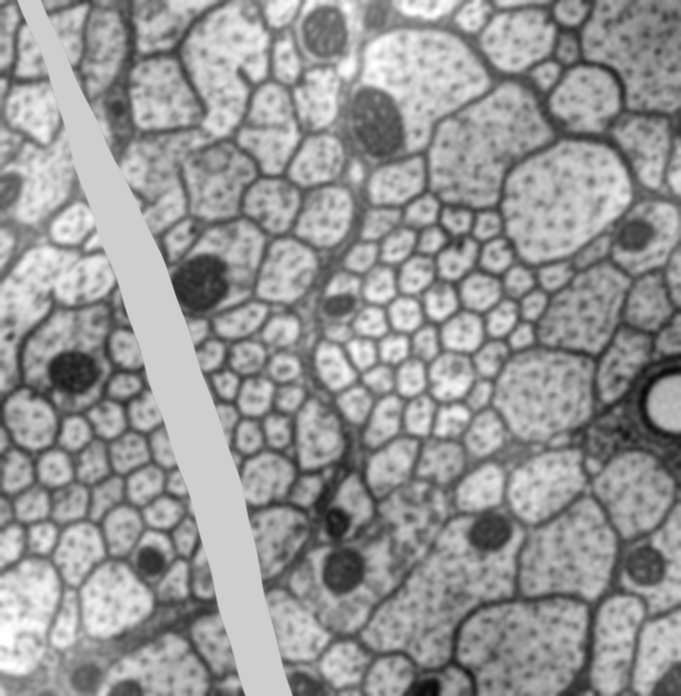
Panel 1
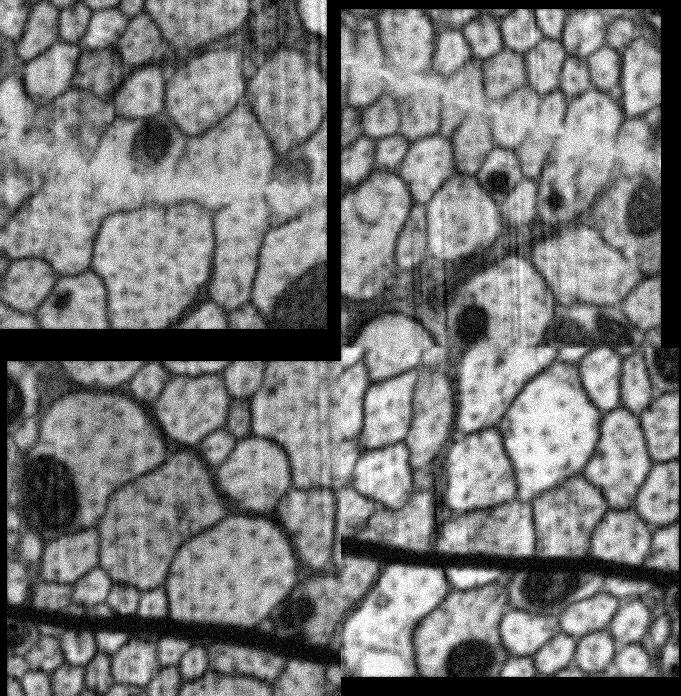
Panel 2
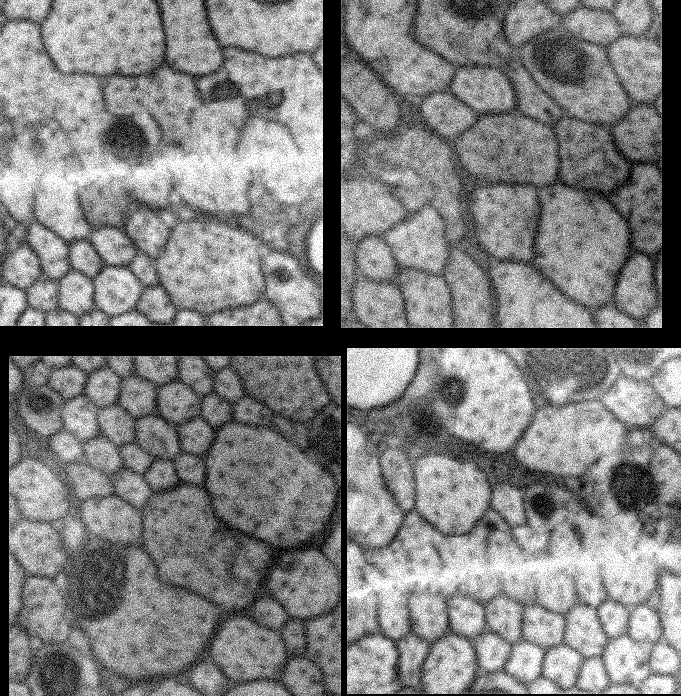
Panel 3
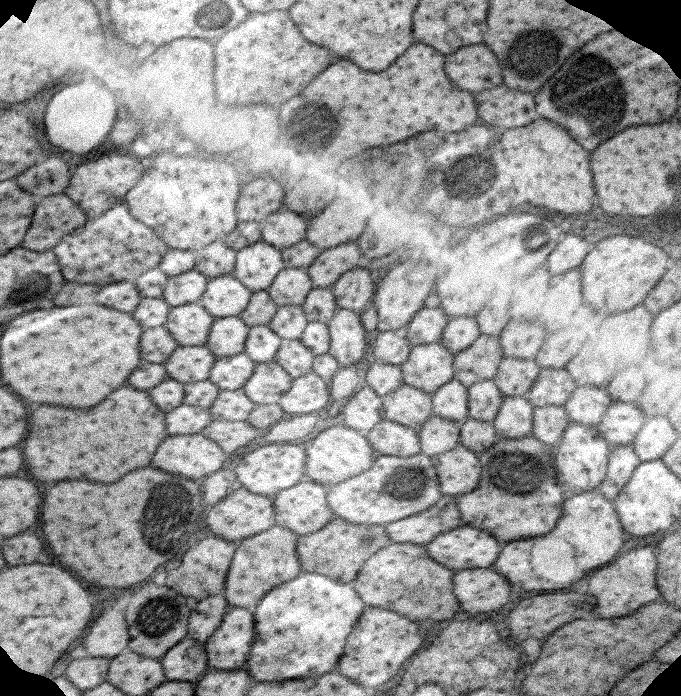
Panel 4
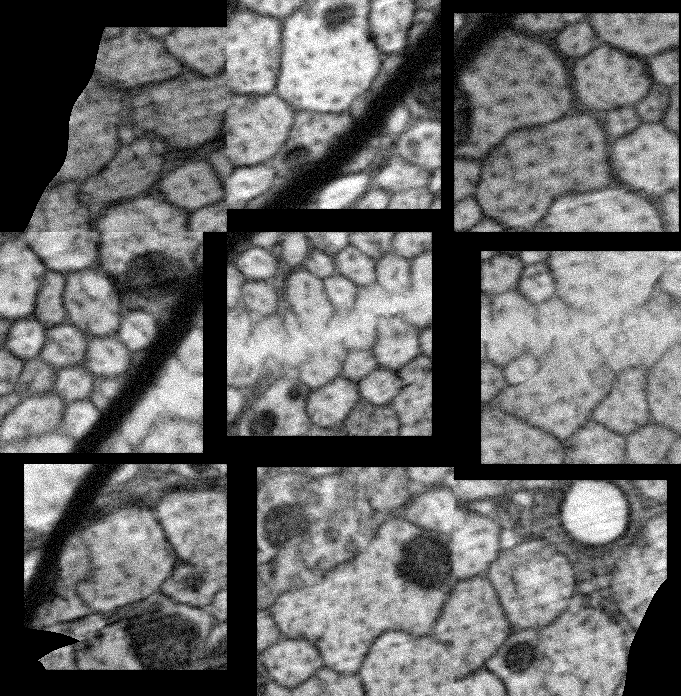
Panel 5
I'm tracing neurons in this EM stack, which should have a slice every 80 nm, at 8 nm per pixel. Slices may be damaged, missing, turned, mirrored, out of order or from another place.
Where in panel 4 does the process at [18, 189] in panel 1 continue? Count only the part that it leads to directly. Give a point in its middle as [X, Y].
[467, 655]

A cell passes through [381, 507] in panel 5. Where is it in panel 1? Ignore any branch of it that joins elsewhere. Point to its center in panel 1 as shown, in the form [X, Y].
[441, 462]

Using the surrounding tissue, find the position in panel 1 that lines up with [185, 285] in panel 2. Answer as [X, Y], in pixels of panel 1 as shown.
[559, 673]

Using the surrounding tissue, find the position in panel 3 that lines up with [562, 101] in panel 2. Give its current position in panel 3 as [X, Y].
[600, 596]

